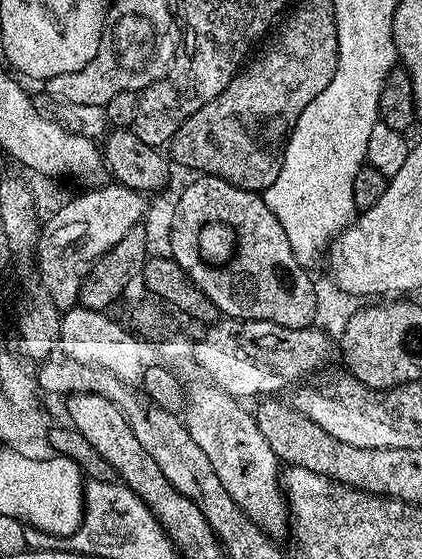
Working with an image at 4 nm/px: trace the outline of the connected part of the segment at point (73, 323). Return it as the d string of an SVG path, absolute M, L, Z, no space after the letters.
M72 306L60 318L59 345L63 356L73 358L94 368L109 370L125 382L138 385L143 379L143 371L148 363L147 348L127 328L122 328L106 311Z

